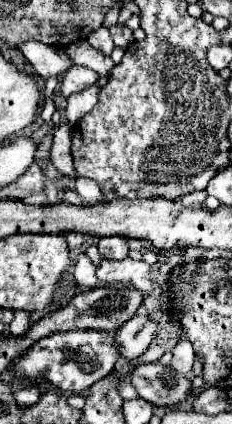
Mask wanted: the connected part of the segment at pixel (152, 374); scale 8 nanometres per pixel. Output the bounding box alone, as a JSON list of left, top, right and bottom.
[130,363,192,407]

